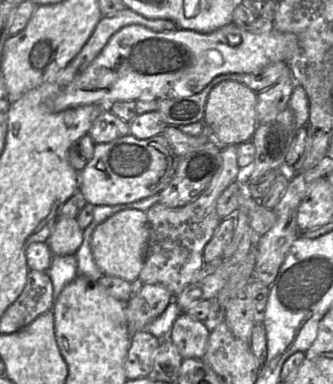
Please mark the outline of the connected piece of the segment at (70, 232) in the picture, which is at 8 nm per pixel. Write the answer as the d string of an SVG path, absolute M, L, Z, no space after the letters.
M58 218L47 244L53 255L75 255L84 238L76 218Z

